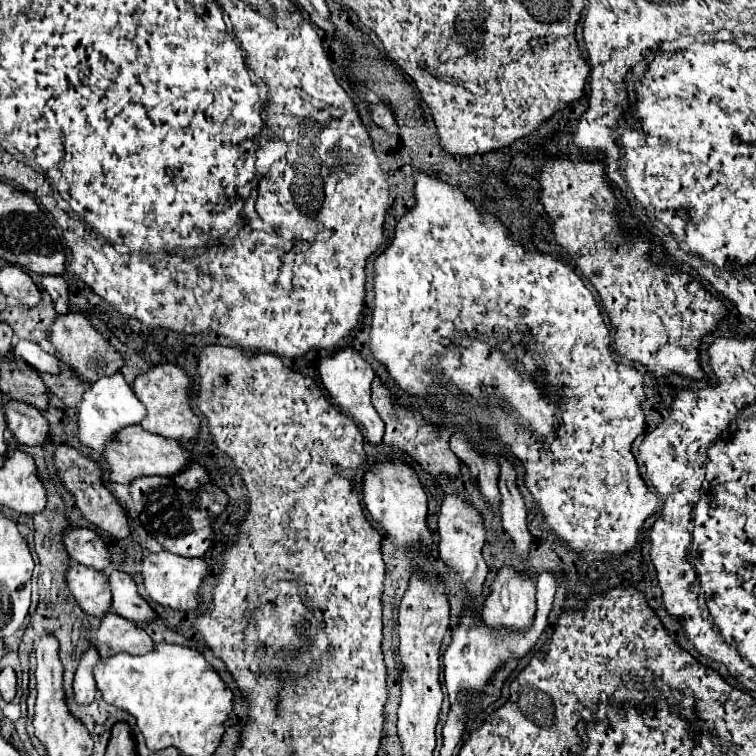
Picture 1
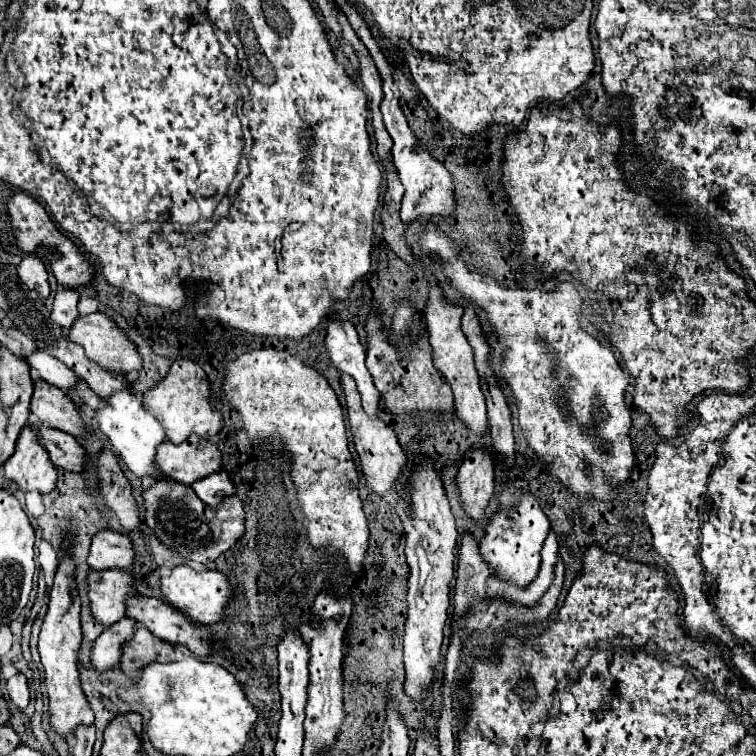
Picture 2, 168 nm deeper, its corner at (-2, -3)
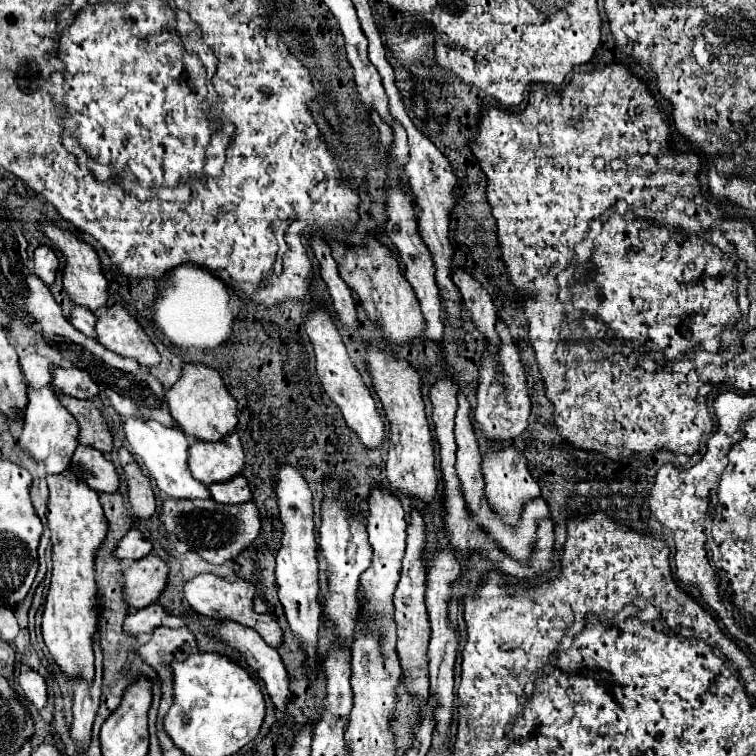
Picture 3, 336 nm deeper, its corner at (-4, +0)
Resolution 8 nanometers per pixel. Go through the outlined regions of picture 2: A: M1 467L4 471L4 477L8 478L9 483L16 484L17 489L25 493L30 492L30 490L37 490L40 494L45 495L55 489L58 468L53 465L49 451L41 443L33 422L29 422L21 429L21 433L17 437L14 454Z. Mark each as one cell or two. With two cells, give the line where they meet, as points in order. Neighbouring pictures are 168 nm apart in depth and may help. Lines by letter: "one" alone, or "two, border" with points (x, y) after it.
A: one

